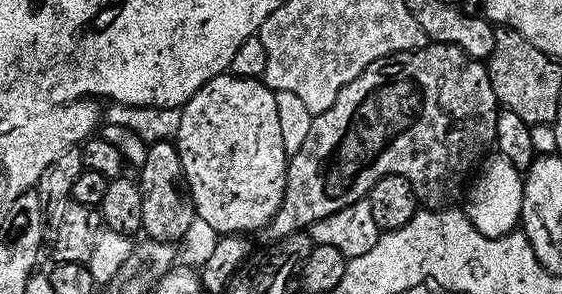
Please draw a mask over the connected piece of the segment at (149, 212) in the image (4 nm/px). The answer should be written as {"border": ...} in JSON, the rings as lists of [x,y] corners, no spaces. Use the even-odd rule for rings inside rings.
{"border":[[[172,142],[156,143],[148,148],[139,184],[142,193],[142,232],[148,240],[178,244],[195,218],[185,192],[181,155]]]}

